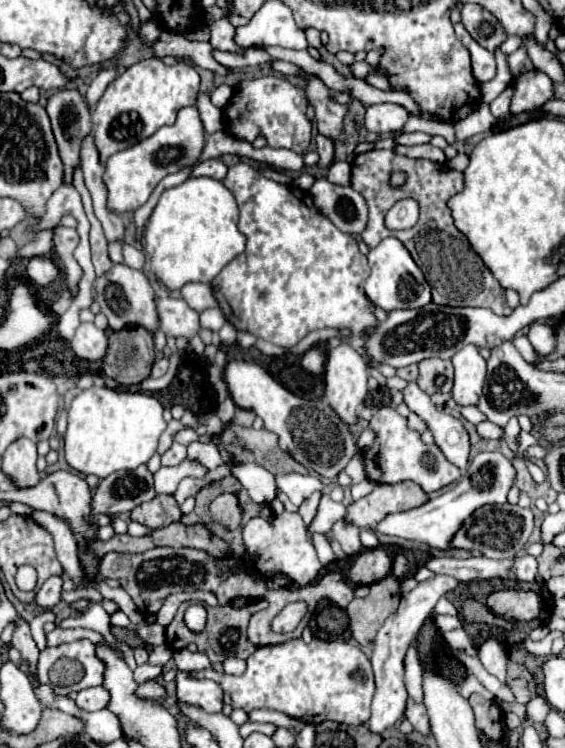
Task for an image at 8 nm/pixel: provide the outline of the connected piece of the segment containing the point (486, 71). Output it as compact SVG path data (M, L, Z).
M456 23L454 29L456 29L456 35L458 35L458 39L462 41L462 45L464 45L464 47L470 51L470 55L472 55L472 71L474 71L474 77L476 77L480 83L494 79L494 75L496 75L496 59L494 59L494 55L492 55L490 51L486 51L484 47L480 47L480 45L470 37L470 33L464 29L462 23Z

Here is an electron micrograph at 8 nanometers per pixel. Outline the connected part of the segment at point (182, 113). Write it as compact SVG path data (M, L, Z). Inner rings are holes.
M184 107L178 111L174 125L158 129L152 137L108 157L104 169L104 185L108 189L108 209L114 213L128 213L142 207L154 187L168 173L176 173L186 165L194 165L204 147L204 127L196 107Z

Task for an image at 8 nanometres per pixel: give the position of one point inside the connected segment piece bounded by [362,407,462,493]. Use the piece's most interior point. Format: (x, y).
(398, 454)

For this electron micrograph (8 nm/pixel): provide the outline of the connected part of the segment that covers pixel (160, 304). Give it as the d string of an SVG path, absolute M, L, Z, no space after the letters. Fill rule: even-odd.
M162 297L156 299L158 309L158 329L168 337L192 337L200 329L198 313L188 307L184 299Z

